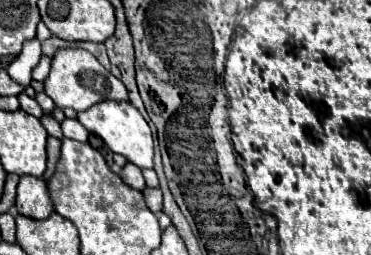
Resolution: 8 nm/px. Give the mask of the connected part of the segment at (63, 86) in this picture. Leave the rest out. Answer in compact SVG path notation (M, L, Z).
M70 47L58 49L56 55L52 57L52 69L44 81L44 91L56 103L56 107L60 109L72 107L74 111L84 111L106 99L114 101L128 99L128 91L122 85L122 81L116 79L110 71L106 71L92 53L88 53L86 49L70 49Z

